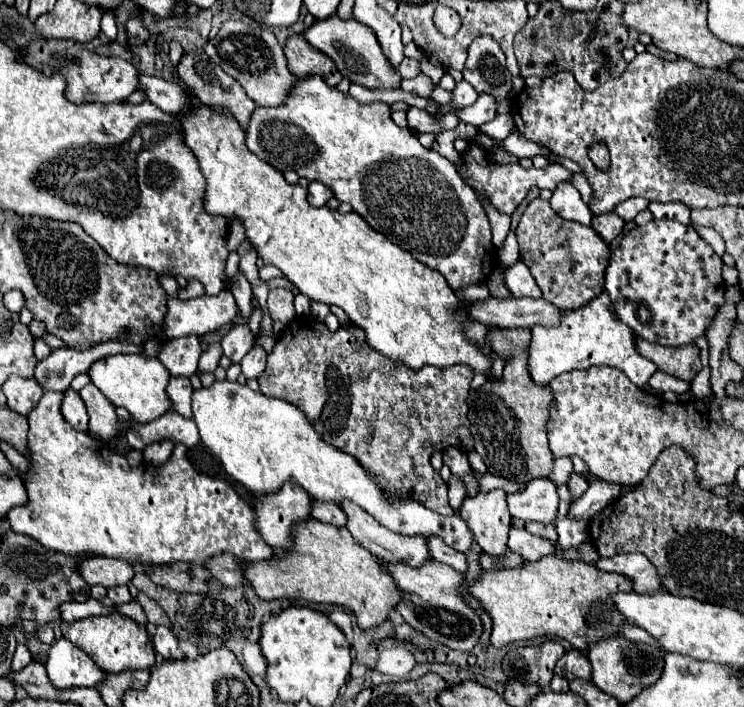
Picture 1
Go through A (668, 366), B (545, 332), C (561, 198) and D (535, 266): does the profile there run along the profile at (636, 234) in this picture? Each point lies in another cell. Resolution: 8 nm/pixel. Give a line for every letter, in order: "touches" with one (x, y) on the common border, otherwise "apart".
A: touches (661, 344)
B: touches (617, 313)
C: apart
D: touches (605, 270)

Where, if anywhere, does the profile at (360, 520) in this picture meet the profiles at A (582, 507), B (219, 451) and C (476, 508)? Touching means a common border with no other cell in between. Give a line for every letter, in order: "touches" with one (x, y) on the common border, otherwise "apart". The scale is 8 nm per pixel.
A: apart
B: touches (379, 521)
C: apart

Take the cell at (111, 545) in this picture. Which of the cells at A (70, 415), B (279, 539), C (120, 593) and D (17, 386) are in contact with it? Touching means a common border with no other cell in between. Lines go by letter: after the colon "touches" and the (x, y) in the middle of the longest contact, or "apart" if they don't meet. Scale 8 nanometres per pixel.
A: touches (67, 421)
B: touches (260, 532)
C: apart
D: touches (36, 403)

